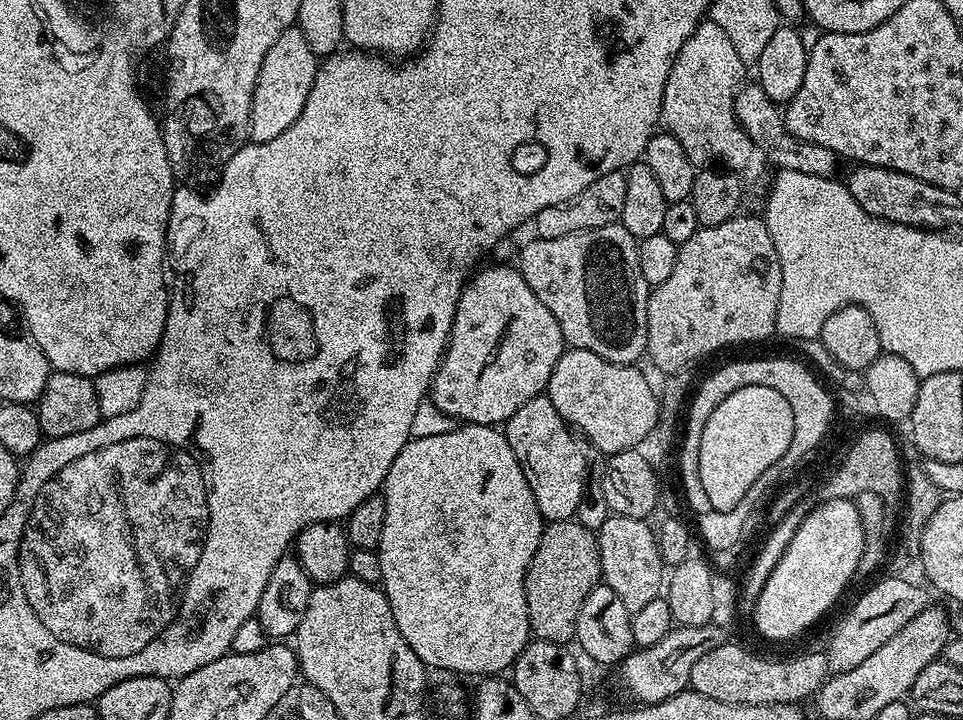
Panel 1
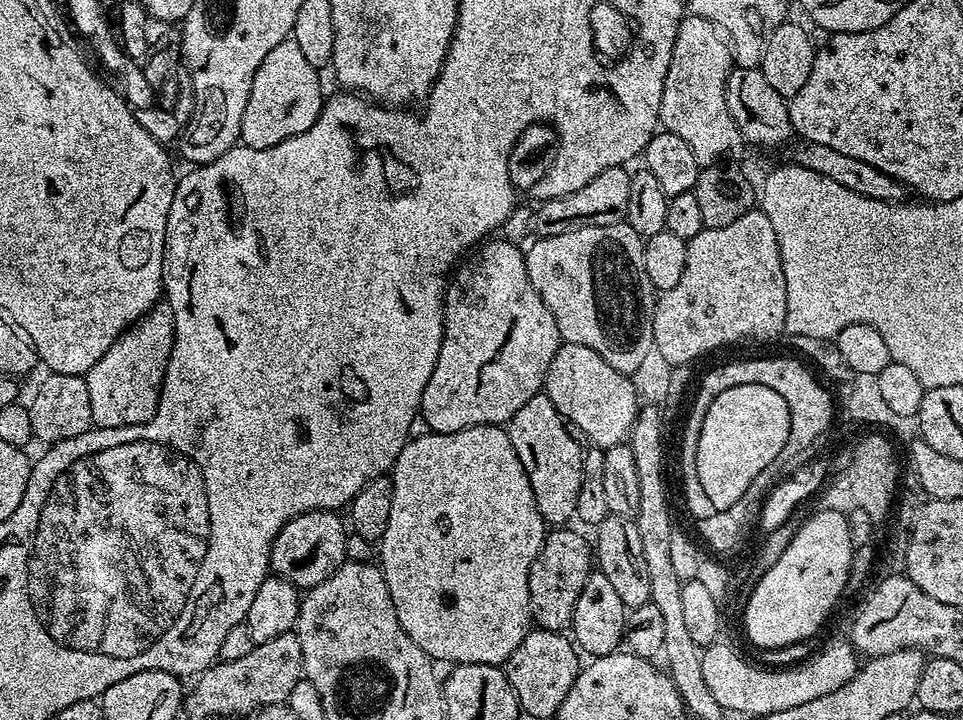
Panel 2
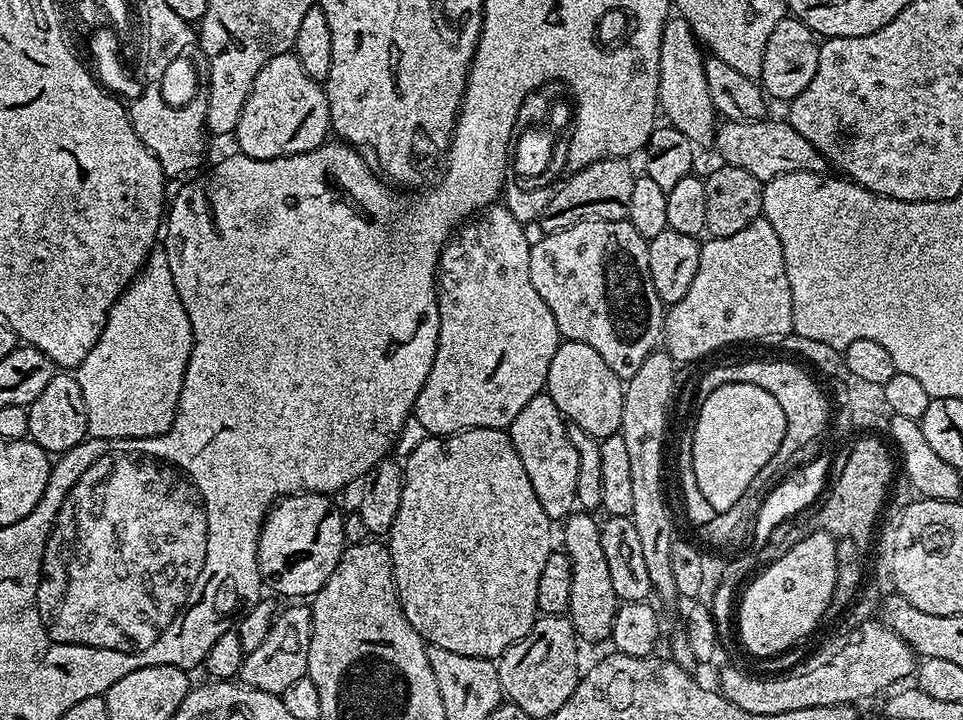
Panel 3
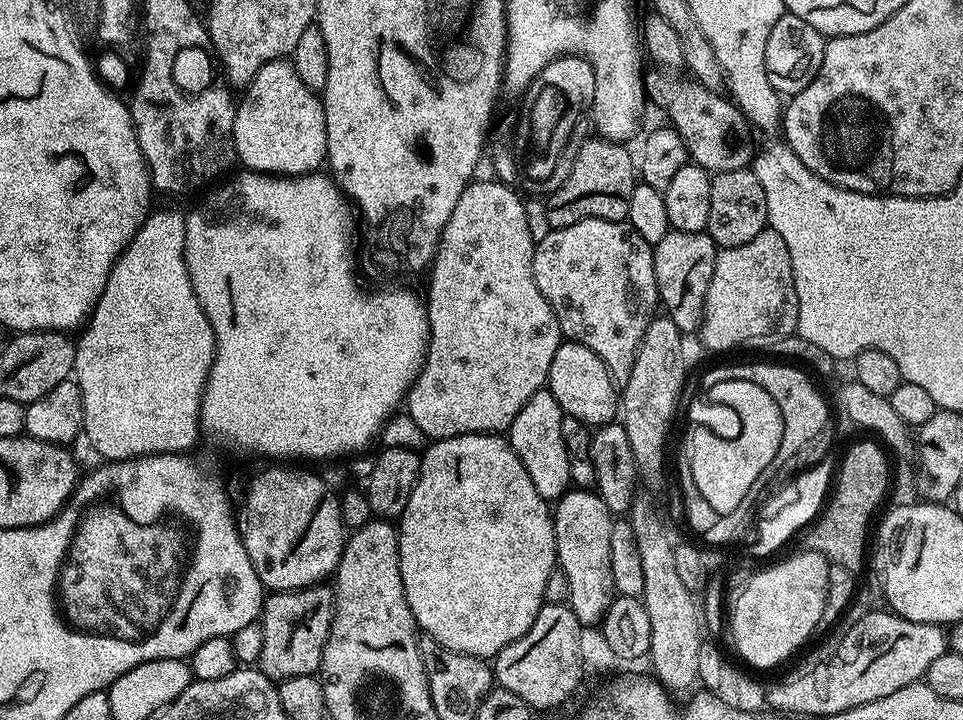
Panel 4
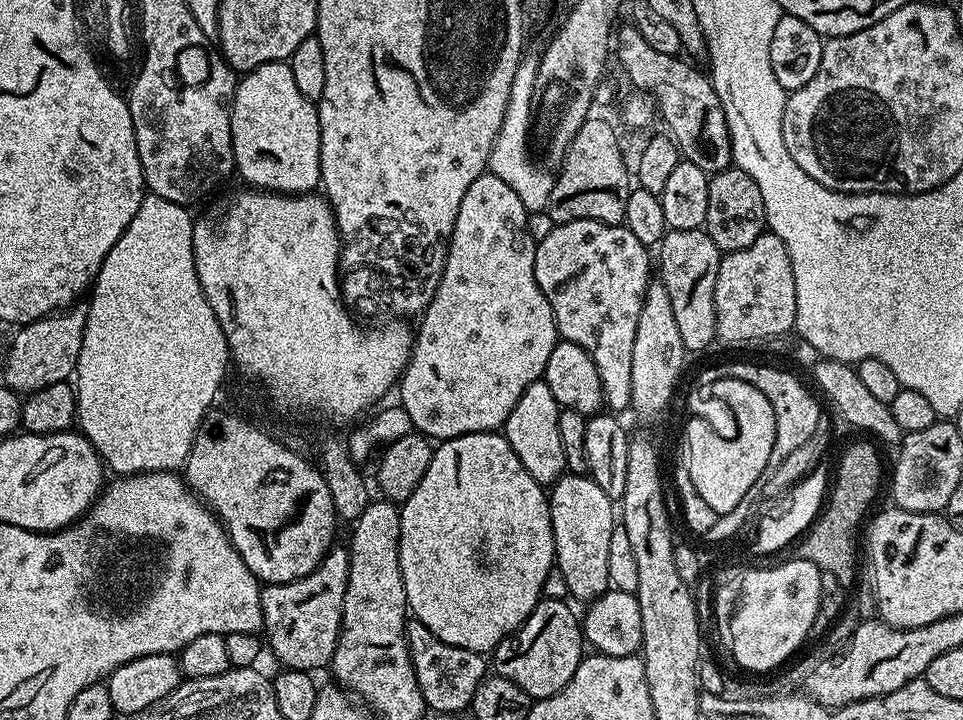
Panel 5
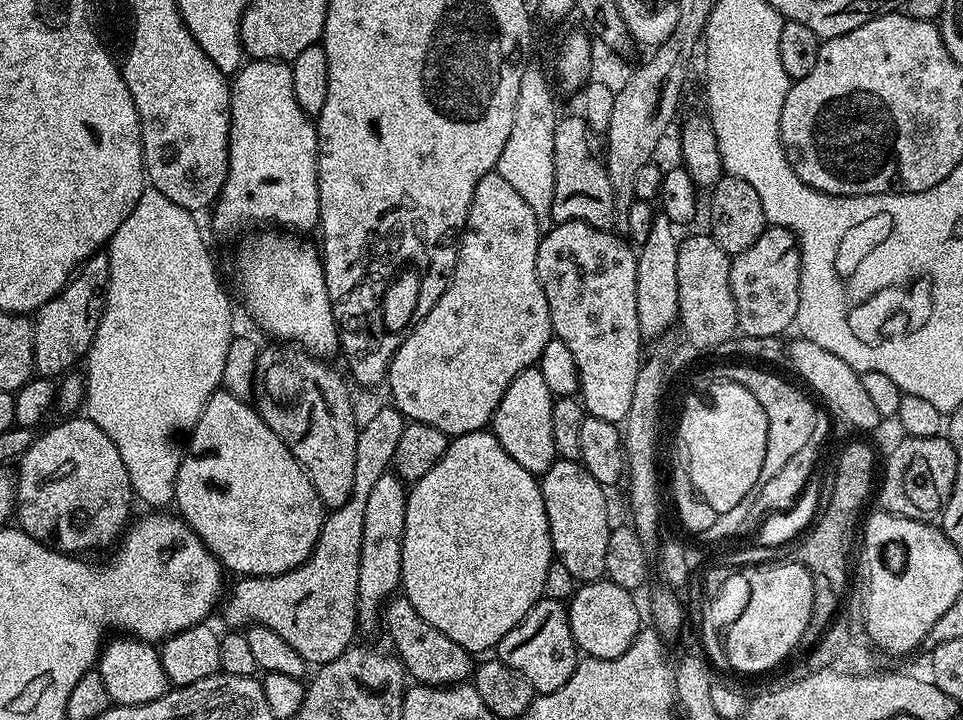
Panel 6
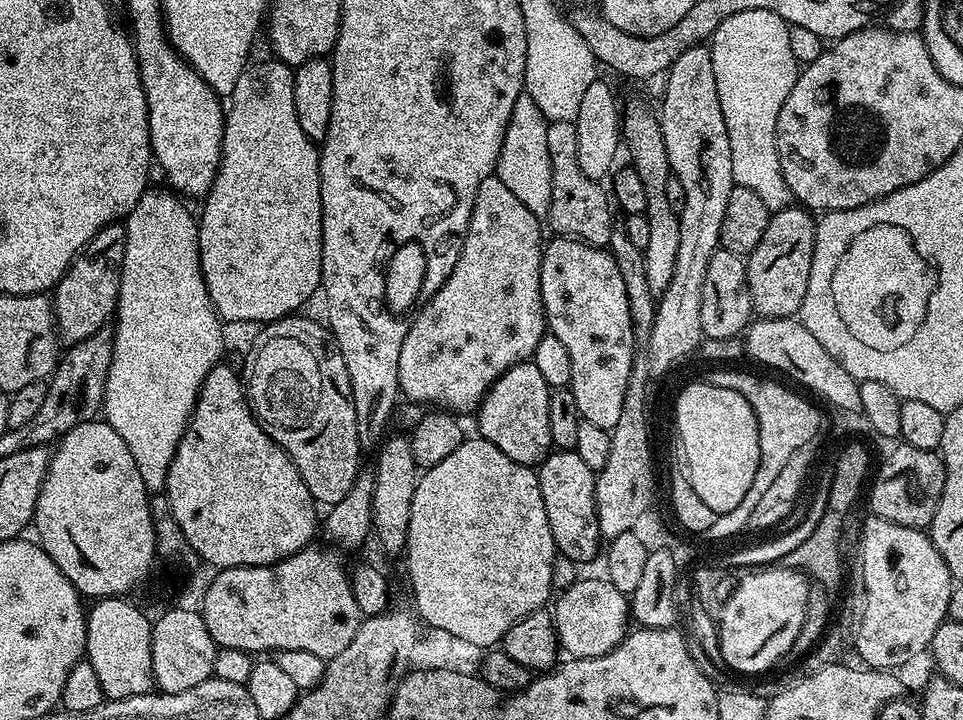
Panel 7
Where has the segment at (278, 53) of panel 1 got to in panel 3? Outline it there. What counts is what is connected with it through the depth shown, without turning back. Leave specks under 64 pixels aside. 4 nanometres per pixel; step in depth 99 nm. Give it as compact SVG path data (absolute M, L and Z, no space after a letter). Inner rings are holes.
M283 52L258 70L258 78L254 78L254 86L250 86L250 94L246 98L246 106L242 106L242 114L236 123L234 139L243 155L250 158L282 158L302 154L306 150L314 150L325 143L330 136L328 119L328 94L321 81L310 78L306 70L302 70L302 62L292 52Z

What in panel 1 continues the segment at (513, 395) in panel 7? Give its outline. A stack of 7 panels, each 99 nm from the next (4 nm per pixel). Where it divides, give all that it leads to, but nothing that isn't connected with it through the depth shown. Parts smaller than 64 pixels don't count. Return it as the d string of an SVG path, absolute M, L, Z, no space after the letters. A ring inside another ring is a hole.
M544 394L530 398L530 402L518 406L518 410L508 419L508 423L503 425L502 431L510 442L510 450L514 450L526 474L526 482L530 482L530 490L534 490L534 502L538 502L538 510L545 521L573 519L586 487L584 452L576 445L577 437L573 429L560 417L558 410L554 410L554 402L550 402Z

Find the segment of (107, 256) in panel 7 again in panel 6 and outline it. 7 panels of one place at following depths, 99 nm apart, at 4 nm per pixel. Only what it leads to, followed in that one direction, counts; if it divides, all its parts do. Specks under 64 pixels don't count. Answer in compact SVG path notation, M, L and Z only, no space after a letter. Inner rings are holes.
M97 254L85 260L82 267L69 279L68 284L50 302L46 302L34 314L32 333L34 334L34 350L36 351L35 371L44 378L60 378L71 373L76 360L83 361L88 354L94 334L98 330L98 322L104 309L104 292L108 289L110 278L110 262L107 255Z

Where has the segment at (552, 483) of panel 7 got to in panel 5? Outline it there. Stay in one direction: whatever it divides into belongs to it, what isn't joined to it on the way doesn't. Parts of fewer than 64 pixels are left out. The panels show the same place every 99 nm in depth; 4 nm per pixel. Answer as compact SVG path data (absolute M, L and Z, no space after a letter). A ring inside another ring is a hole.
M565 474L551 485L547 493L550 522L554 530L554 546L556 547L555 567L562 570L566 578L568 596L573 601L584 600L591 602L597 600L603 592L609 591L610 585L610 534L608 520L614 515L614 502L602 491L602 486L594 482L587 474Z

